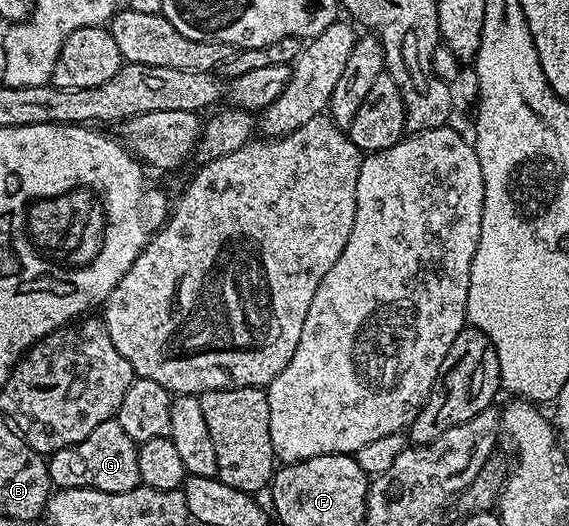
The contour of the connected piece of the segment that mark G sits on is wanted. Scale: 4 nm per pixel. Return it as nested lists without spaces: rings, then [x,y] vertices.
[[[118,419],[106,420],[89,434],[80,444],[65,446],[61,450],[50,453],[47,469],[51,475],[51,483],[56,489],[92,488],[106,492],[120,492],[140,487],[137,470],[137,454],[139,445],[125,430],[121,430]]]

